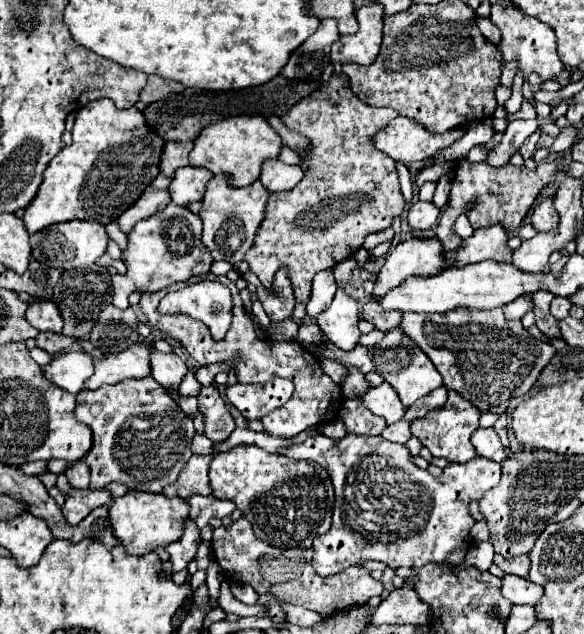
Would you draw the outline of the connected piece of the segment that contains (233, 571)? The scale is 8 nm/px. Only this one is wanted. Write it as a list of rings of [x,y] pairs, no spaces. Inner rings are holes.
[[[245,517],[237,519],[231,529],[225,529],[225,527],[213,529],[211,545],[213,545],[215,561],[221,565],[227,577],[235,577],[237,583],[251,585],[257,595],[271,593],[283,603],[305,607],[309,611],[319,613],[321,617],[329,617],[337,611],[345,611],[357,605],[365,605],[371,597],[383,593],[381,581],[375,581],[371,573],[361,565],[353,565],[329,577],[317,575],[315,569],[311,567],[311,559],[313,559],[311,549],[281,551],[277,547],[265,545],[253,535],[253,527],[249,525],[249,521],[245,521]],[[271,579],[289,579],[289,581],[275,583]]]

